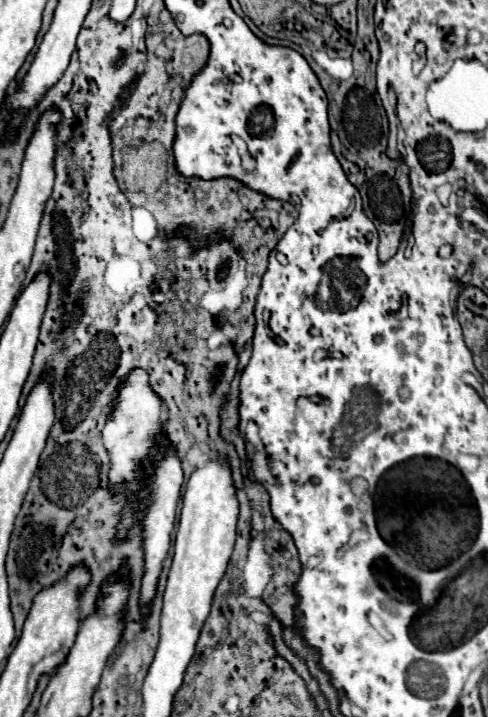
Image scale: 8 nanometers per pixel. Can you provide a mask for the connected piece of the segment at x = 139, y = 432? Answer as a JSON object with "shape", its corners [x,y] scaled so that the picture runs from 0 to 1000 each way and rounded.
{"shape":[[[275,515],[262,531],[246,540],[242,556],[234,559],[225,587],[213,596],[213,621],[225,629],[230,651],[225,651],[225,671],[246,674],[254,668],[287,668],[287,640],[299,637],[311,609],[328,604],[328,584],[332,584],[332,565],[328,556],[303,540],[303,523],[291,515]]]}

